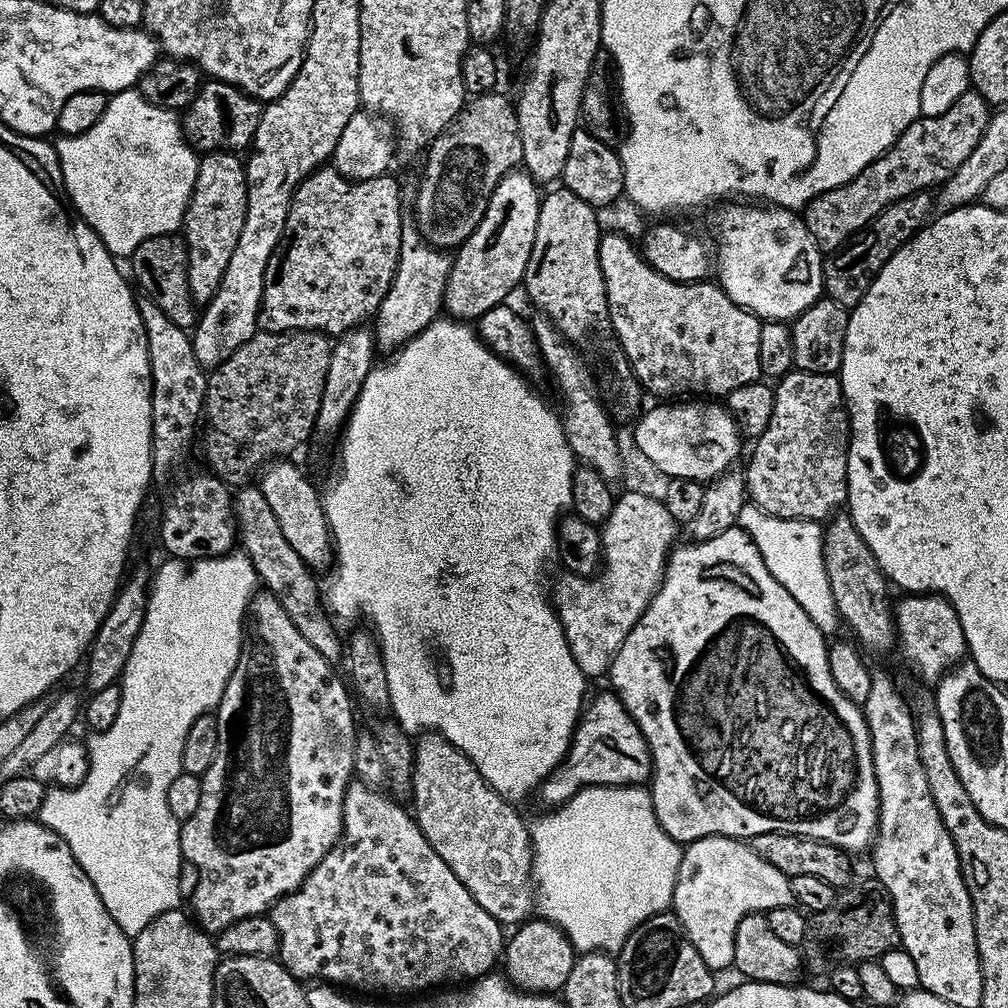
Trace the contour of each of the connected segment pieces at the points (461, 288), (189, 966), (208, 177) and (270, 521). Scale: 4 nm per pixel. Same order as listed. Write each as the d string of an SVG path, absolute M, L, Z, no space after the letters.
M524 170L508 172L494 188L482 220L453 257L443 307L451 319L461 322L478 320L486 311L503 303L508 298L506 296L523 283L537 234L542 199L538 188L537 181Z
M184 910L163 912L146 930L142 930L132 940L132 961L134 968L168 968L168 976L174 980L186 978L215 978L218 953L213 937L205 932L193 917Z
M221 150L199 157L194 190L184 211L182 239L188 247L188 285L193 301L200 306L214 298L222 274L226 274L226 266L230 266L230 257L234 254L234 246L238 246L238 234L242 234L246 218L248 170L245 161L236 156L239 155L235 151Z
M240 486L235 489L232 497L232 511L238 533L238 544L245 556L248 557L255 570L259 583L264 584L269 593L280 599L280 605L290 614L294 626L329 662L341 659L342 644L336 633L337 625L330 619L329 613L322 607L322 592L318 580L314 577L313 569L305 564L298 554L294 554L294 546L286 542L282 534L282 526L278 526L278 518L274 518L274 510L270 510L270 502L262 494L259 486Z

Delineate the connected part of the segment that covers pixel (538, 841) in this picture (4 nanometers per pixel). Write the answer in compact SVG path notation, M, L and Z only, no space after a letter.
M647 787L609 788L606 794L585 796L581 804L561 804L531 821L534 904L543 919L562 929L577 953L616 954L624 939L646 918L669 911L682 848L662 830Z

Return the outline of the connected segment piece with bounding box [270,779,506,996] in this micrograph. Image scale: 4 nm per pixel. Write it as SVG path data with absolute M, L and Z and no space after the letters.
M353 779L349 783L342 802L342 830L336 845L322 857L318 866L314 866L314 870L310 870L308 877L293 892L286 894L272 905L270 915L274 922L274 930L278 930L280 939L278 953L280 963L289 974L301 982L307 982L307 980L312 980L308 982L327 982L332 986L343 986L345 989L357 988L360 991L357 993L360 994L385 992L388 996L400 996L403 992L424 992L427 988L440 988L443 984L456 986L459 985L456 984L459 980L475 982L480 977L489 975L495 969L492 967L495 964L497 967L501 959L506 943L505 929L493 916L486 914L486 910L482 910L478 902L474 902L474 894L470 894L470 890L466 890L466 886L458 882L454 870L450 870L450 866L446 866L446 862L438 858L434 846L426 842L422 830L417 826L413 813L409 809L407 812L404 808L395 808L380 794L382 793L377 789L370 787L369 784L363 784L361 780Z

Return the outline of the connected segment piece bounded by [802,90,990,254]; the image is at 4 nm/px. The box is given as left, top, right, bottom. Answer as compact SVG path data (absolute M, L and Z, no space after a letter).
M970 90L966 94L962 94L962 98L958 98L958 102L954 102L954 106L950 106L950 110L946 110L946 114L917 116L880 157L874 162L870 162L854 178L850 178L850 182L846 182L834 190L826 190L821 196L816 196L810 203L804 205L802 219L806 230L810 230L814 242L825 253L831 254L841 248L847 240L851 240L857 232L861 232L875 216L882 210L886 210L886 206L915 192L922 192L943 184L950 174L954 174L954 170L958 170L958 166L962 166L962 162L966 162L966 158L970 158L974 146L978 146L978 138L982 138L982 134L986 130L989 115L990 105L986 98L982 98L982 94Z

